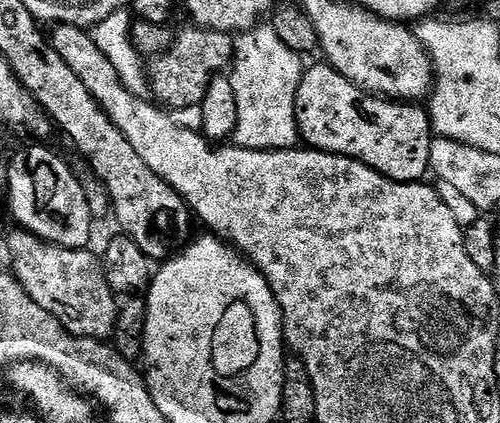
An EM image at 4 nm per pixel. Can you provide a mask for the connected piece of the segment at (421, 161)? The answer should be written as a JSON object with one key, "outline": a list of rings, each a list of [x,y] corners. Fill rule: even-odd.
{"outline":[[[329,63],[314,64],[305,69],[298,91],[298,131],[311,149],[328,152],[332,156],[346,156],[379,172],[381,176],[399,184],[416,184],[425,181],[432,168],[432,125],[430,114],[422,106],[403,106],[388,98],[365,92],[346,76],[333,71]]]}

